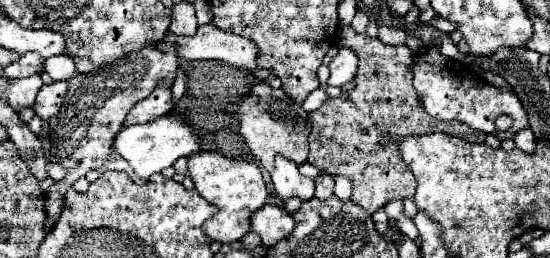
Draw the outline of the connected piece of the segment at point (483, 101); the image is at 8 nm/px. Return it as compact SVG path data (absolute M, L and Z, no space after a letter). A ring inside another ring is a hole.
M428 47L426 51L418 53L414 57L412 73L414 73L414 87L418 91L418 97L426 109L426 113L430 117L442 119L442 121L462 121L472 129L478 129L478 131L498 137L500 141L514 139L514 135L518 131L528 127L528 117L526 117L522 103L518 101L518 97L512 93L510 87L492 85L474 71L476 69L470 69L470 65L462 65L460 61L446 59L434 47ZM502 113L514 117L514 125L508 131L498 131L494 127L496 117Z

